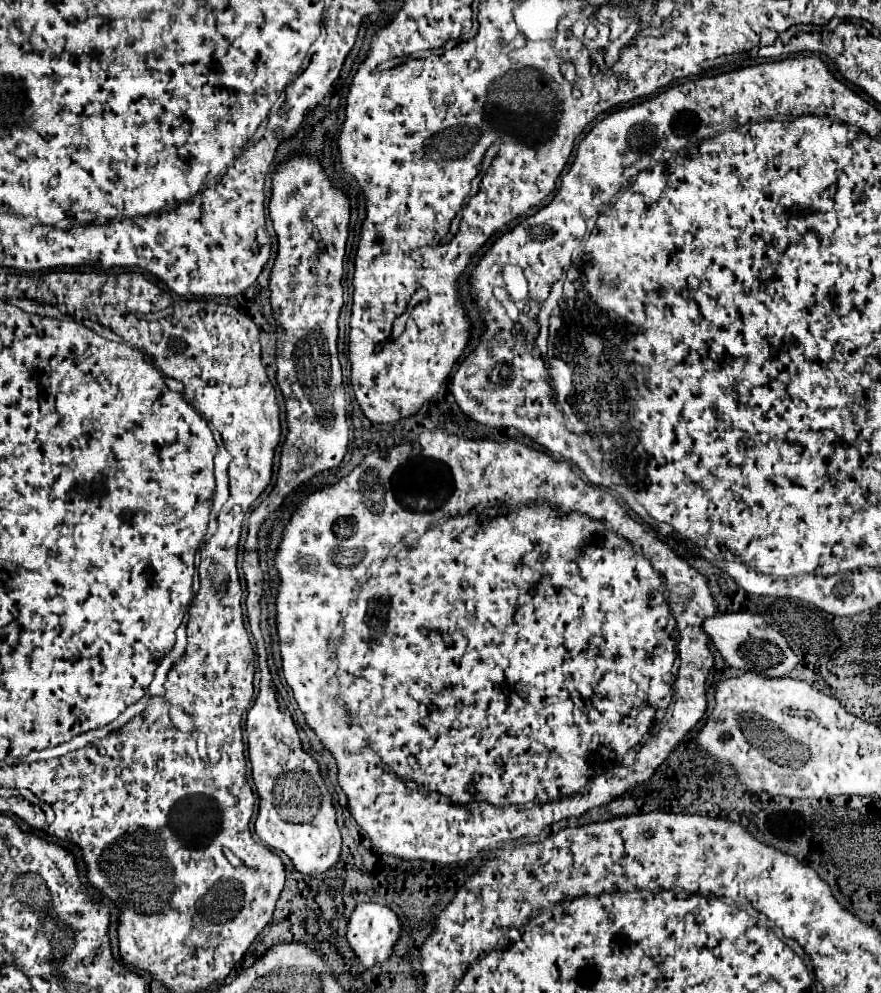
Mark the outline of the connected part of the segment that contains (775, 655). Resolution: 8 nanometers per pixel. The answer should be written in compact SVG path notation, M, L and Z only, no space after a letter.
M719 614L715 618L707 618L703 622L703 630L709 634L725 662L733 668L757 672L761 676L787 676L799 664L799 656L789 648L787 640L757 614Z

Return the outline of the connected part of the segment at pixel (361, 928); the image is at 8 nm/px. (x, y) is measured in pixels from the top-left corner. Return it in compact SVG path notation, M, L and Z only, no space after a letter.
M359 904L347 924L347 940L365 968L389 960L399 936L399 916L381 904Z

